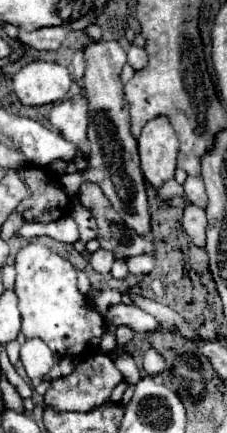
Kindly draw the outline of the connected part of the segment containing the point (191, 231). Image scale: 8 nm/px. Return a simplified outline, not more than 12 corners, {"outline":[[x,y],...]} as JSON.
{"outline":[[187,205],[183,229],[197,247],[205,247],[205,209]]}

